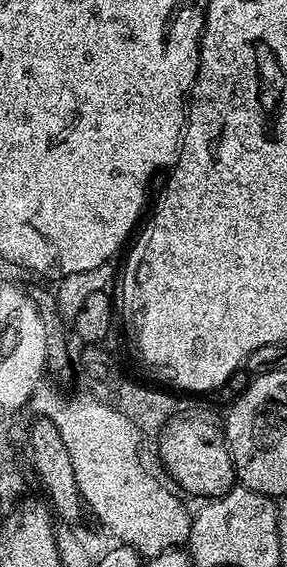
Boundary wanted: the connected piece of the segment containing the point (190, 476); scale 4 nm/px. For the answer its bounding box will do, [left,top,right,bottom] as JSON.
[162,411,237,501]

